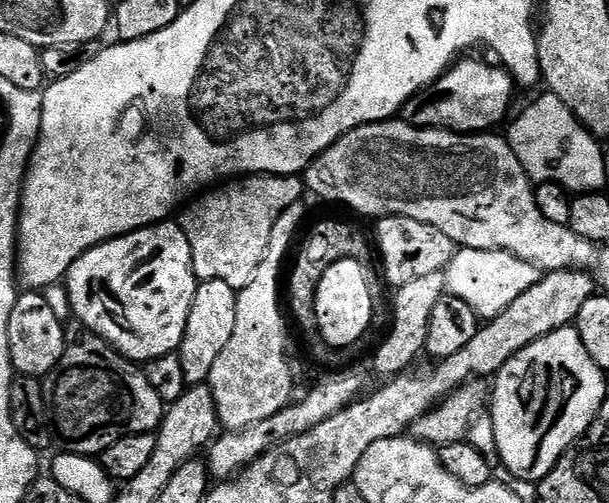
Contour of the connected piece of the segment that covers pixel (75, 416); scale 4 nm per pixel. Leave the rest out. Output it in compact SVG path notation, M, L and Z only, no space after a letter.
M79 324L67 328L66 344L58 367L41 382L58 441L60 438L69 443L66 445L69 445L70 451L95 458L113 446L113 442L127 435L146 435L159 428L167 405L150 385L146 373L134 361L120 355L110 344Z

